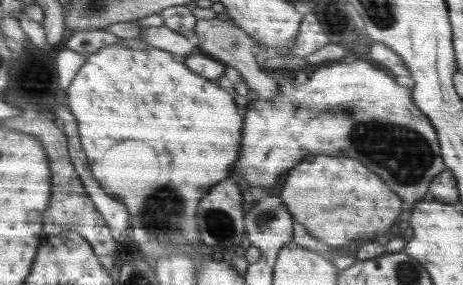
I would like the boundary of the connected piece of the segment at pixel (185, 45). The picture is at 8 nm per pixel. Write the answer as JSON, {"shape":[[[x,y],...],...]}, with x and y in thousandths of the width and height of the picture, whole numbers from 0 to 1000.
{"shape":[[[359,88],[317,95],[309,98],[307,109],[309,144],[328,165],[374,182],[389,204],[402,204],[421,189],[421,158],[425,147]]]}

